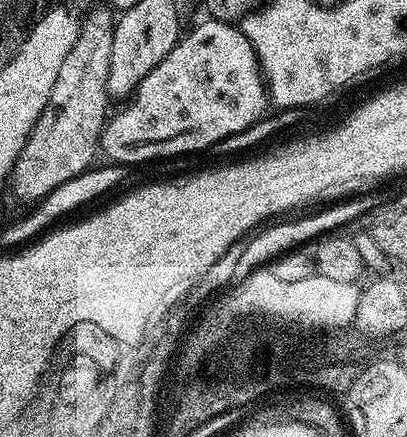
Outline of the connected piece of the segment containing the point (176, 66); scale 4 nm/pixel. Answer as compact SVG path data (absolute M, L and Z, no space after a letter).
M209 17L204 21L193 31L185 30L181 34L174 49L170 49L170 53L166 53L166 57L162 57L162 61L158 61L158 65L154 65L146 77L142 77L124 105L128 107L122 108L117 115L115 112L105 122L98 146L102 155L105 155L105 160L113 164L133 165L132 163L144 163L147 159L164 159L167 155L208 151L223 139L246 130L265 114L266 84L254 49L231 22Z

